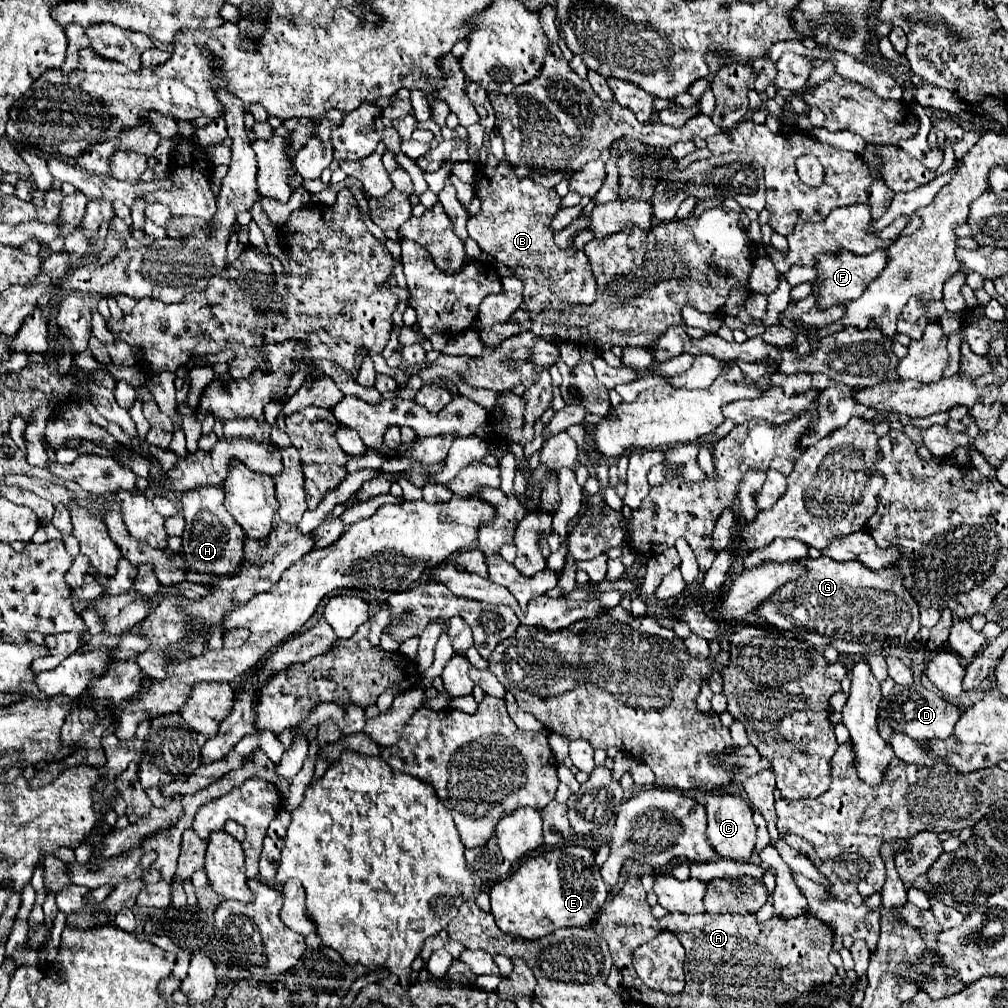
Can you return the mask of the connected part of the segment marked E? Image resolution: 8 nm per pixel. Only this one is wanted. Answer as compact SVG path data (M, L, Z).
M580 845L558 847L522 863L510 877L490 891L490 907L496 925L524 939L540 939L562 927L588 927L602 909L608 887L594 863L594 853Z

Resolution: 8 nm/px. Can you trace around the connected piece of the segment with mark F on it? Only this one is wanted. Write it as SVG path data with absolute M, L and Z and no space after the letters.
M878 249L868 255L854 255L850 251L820 255L818 261L814 263L814 267L818 271L818 279L812 281L812 293L816 297L816 307L828 309L828 307L842 303L846 299L856 299L858 295L862 295L864 285L870 283L870 279L876 279L876 275L880 275L884 265L886 265L886 251L884 249Z

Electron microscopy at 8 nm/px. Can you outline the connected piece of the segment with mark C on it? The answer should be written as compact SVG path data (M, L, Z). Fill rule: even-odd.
M708 795L706 797L708 829L706 839L722 859L744 861L752 855L756 843L756 827L752 823L752 811L742 797L736 795Z

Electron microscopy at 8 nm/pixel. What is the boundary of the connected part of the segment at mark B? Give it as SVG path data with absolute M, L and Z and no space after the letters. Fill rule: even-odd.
M490 155L486 165L478 171L478 177L474 181L474 191L482 201L482 211L468 219L468 233L480 245L484 253L492 255L496 261L506 265L514 273L514 277L522 281L524 303L520 305L520 309L538 313L544 309L566 309L578 303L584 303L584 305L594 303L596 283L594 283L594 275L590 271L590 263L584 251L576 251L574 247L570 247L568 251L562 251L554 245L554 233L550 229L550 221L560 209L560 197L556 195L554 189L546 189L528 177L518 179L514 175L514 169L506 161L498 163Z

